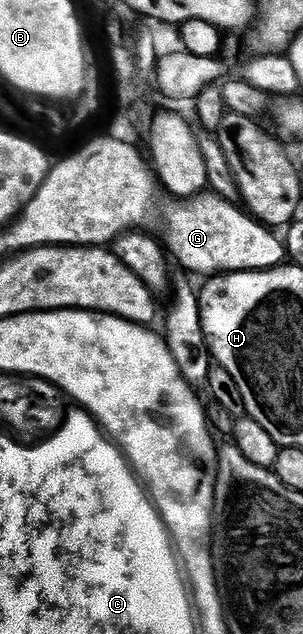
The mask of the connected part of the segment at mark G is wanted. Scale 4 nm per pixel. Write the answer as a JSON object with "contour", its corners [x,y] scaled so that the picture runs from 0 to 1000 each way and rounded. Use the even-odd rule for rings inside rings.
{"contour":[[[663,306],[630,319],[584,320],[594,323],[541,341],[538,377],[584,418],[624,431],[663,429],[673,438],[696,438],[756,429],[875,429],[881,423],[917,423],[941,415],[941,380],[911,374],[888,355],[861,353],[789,326],[779,330],[739,315],[686,308]]]}

